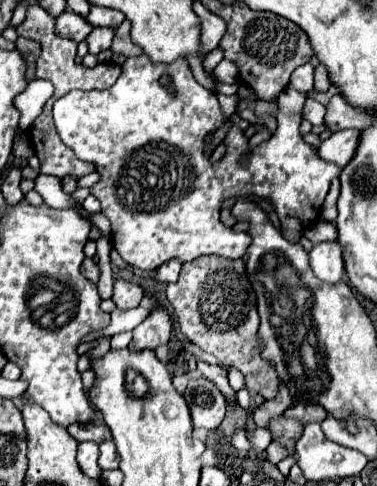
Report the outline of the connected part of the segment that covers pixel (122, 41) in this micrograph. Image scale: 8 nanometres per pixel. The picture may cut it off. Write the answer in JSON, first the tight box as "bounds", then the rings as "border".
{"bounds":[111,20,143,56],"border":[[[123,20],[123,24],[115,30],[115,38],[113,38],[113,44],[111,44],[111,52],[123,54],[123,56],[141,56],[143,50],[131,42],[129,30],[131,30],[131,24],[127,20]]]}

